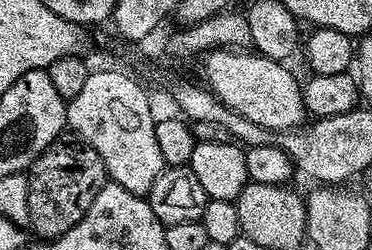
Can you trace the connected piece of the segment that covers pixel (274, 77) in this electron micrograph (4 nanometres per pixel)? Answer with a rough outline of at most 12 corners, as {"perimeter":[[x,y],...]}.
{"perimeter":[[250,49],[207,50],[201,82],[277,133],[303,126],[303,84]]}

